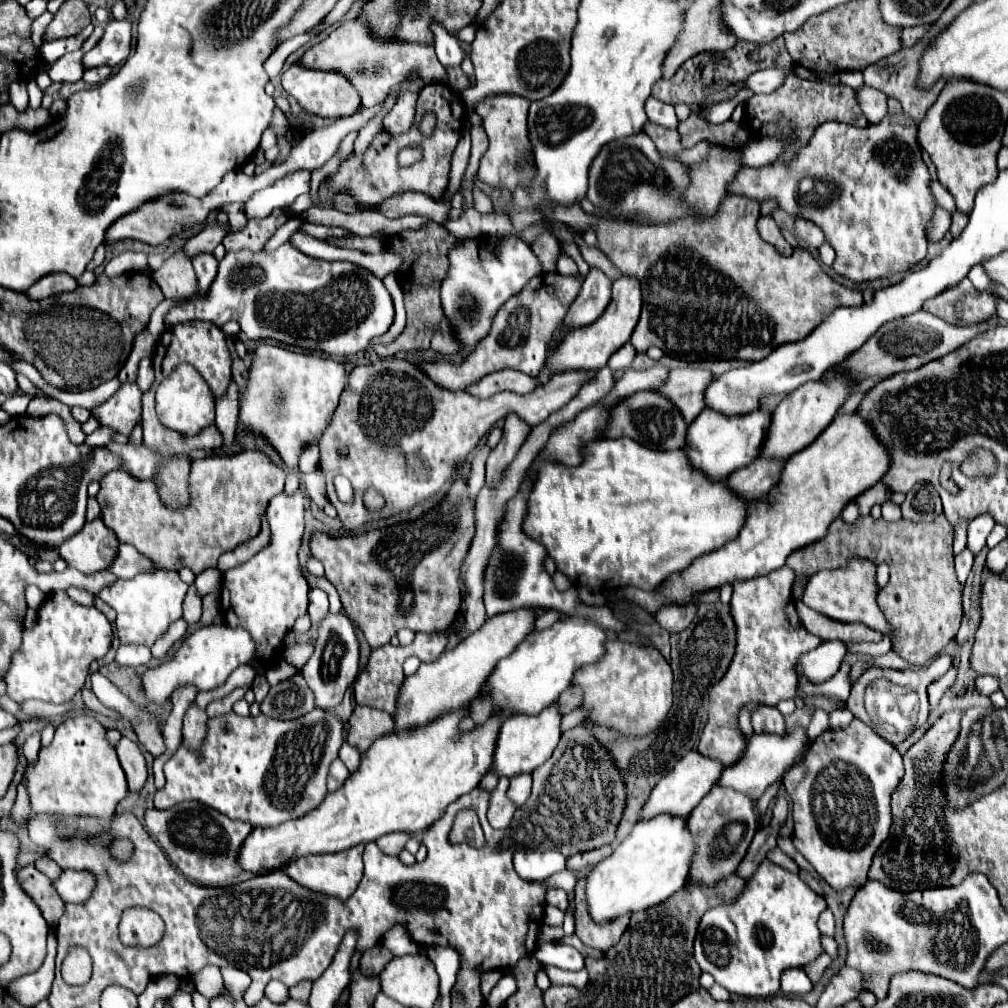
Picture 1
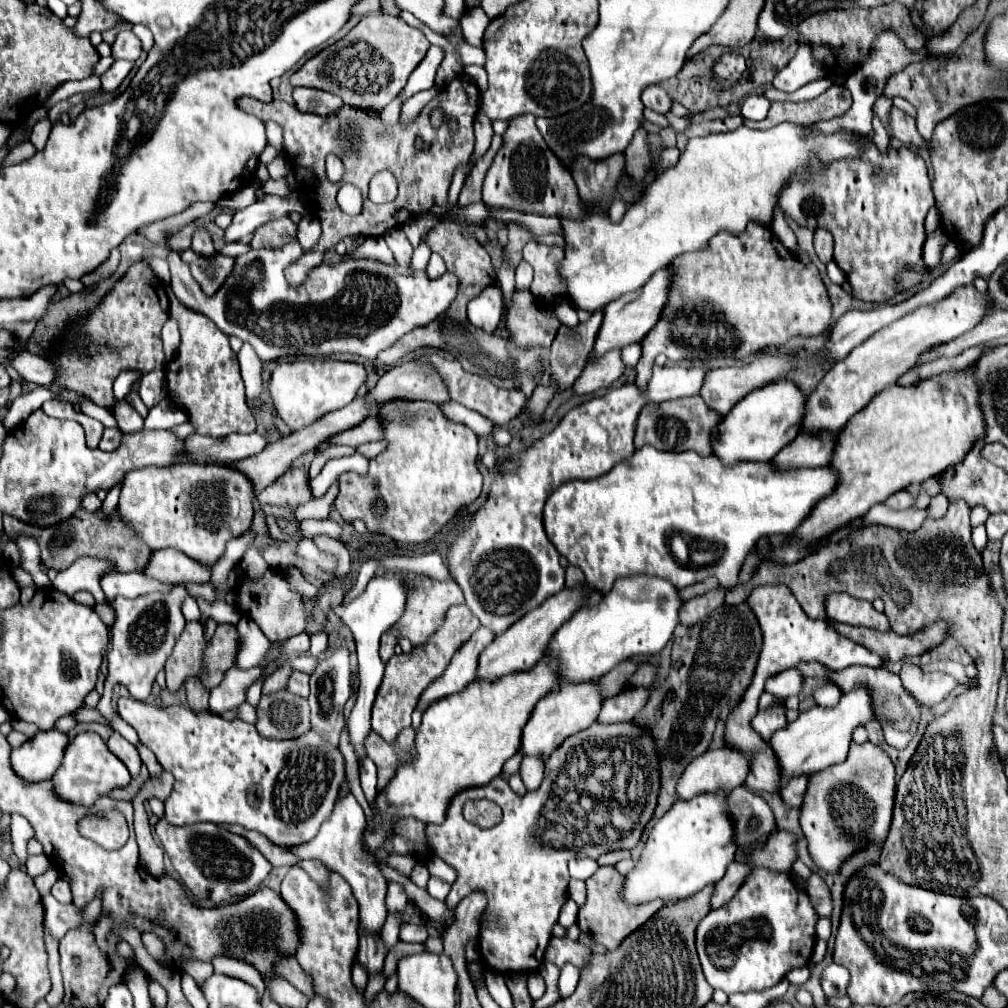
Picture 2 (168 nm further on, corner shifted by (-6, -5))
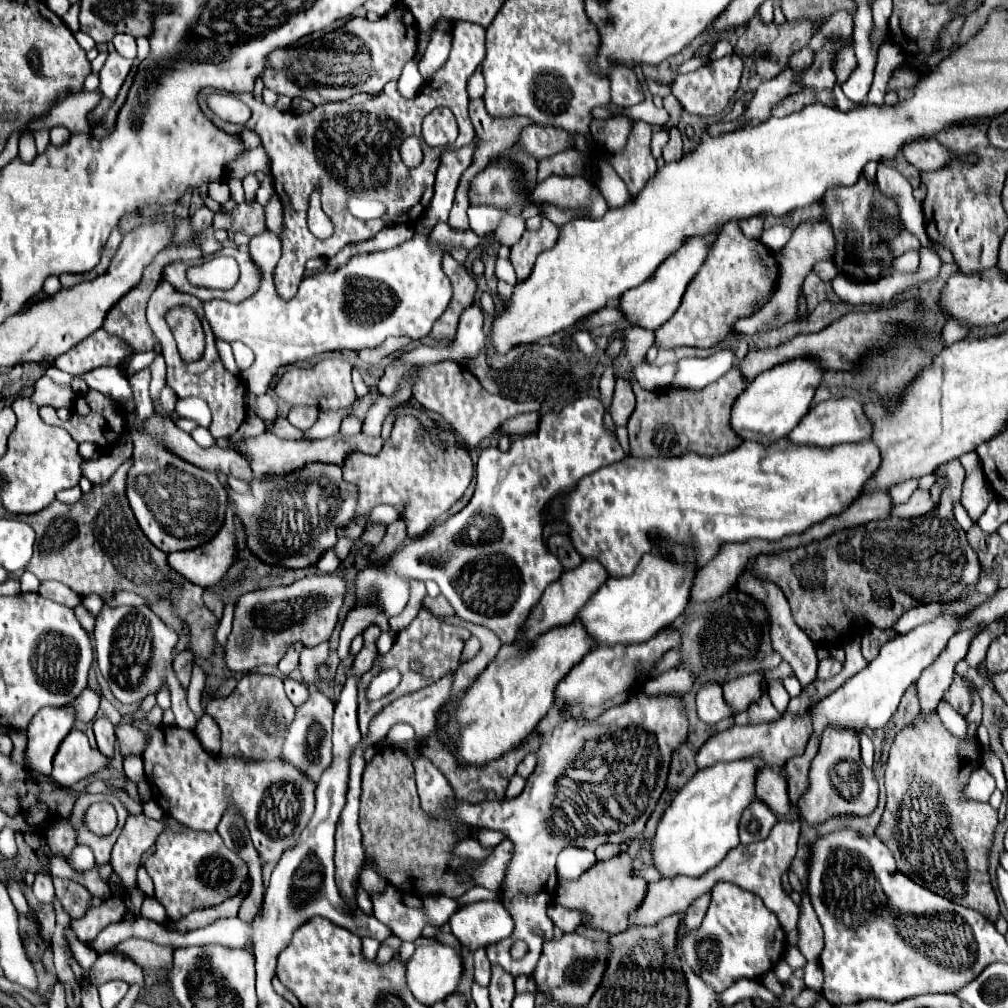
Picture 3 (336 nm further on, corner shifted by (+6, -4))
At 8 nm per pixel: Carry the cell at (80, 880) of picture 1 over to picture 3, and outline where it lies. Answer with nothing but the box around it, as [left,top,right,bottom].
[33,874,55,902]

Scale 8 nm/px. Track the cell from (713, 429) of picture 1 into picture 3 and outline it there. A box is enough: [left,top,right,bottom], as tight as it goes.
[731,356,823,444]

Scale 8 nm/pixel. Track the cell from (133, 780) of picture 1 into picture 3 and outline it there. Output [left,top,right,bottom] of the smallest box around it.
[93,718,115,756]

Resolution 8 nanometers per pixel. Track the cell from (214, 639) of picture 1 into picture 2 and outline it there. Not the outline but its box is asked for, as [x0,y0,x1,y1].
[233,617,271,669]

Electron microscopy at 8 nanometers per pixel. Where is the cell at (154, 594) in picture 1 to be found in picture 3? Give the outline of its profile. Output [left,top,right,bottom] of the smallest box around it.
[95,604,195,728]

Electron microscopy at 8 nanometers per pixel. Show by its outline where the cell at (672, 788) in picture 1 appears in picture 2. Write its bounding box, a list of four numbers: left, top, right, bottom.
[677,747,749,799]

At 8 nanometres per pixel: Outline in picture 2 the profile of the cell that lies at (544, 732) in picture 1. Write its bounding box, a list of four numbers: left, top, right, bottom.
[519,681,601,759]

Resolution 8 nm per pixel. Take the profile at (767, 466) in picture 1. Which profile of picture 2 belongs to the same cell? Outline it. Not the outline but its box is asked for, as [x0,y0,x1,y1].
[771,433,835,471]

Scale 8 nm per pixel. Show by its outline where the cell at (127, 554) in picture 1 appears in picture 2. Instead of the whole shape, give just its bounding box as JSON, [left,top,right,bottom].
[143,549,211,583]

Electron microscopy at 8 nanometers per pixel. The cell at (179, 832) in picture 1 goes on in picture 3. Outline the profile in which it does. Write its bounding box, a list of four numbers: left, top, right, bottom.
[143,832,247,920]

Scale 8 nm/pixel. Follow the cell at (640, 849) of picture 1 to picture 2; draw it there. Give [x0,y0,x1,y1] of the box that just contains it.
[619,791,737,905]

